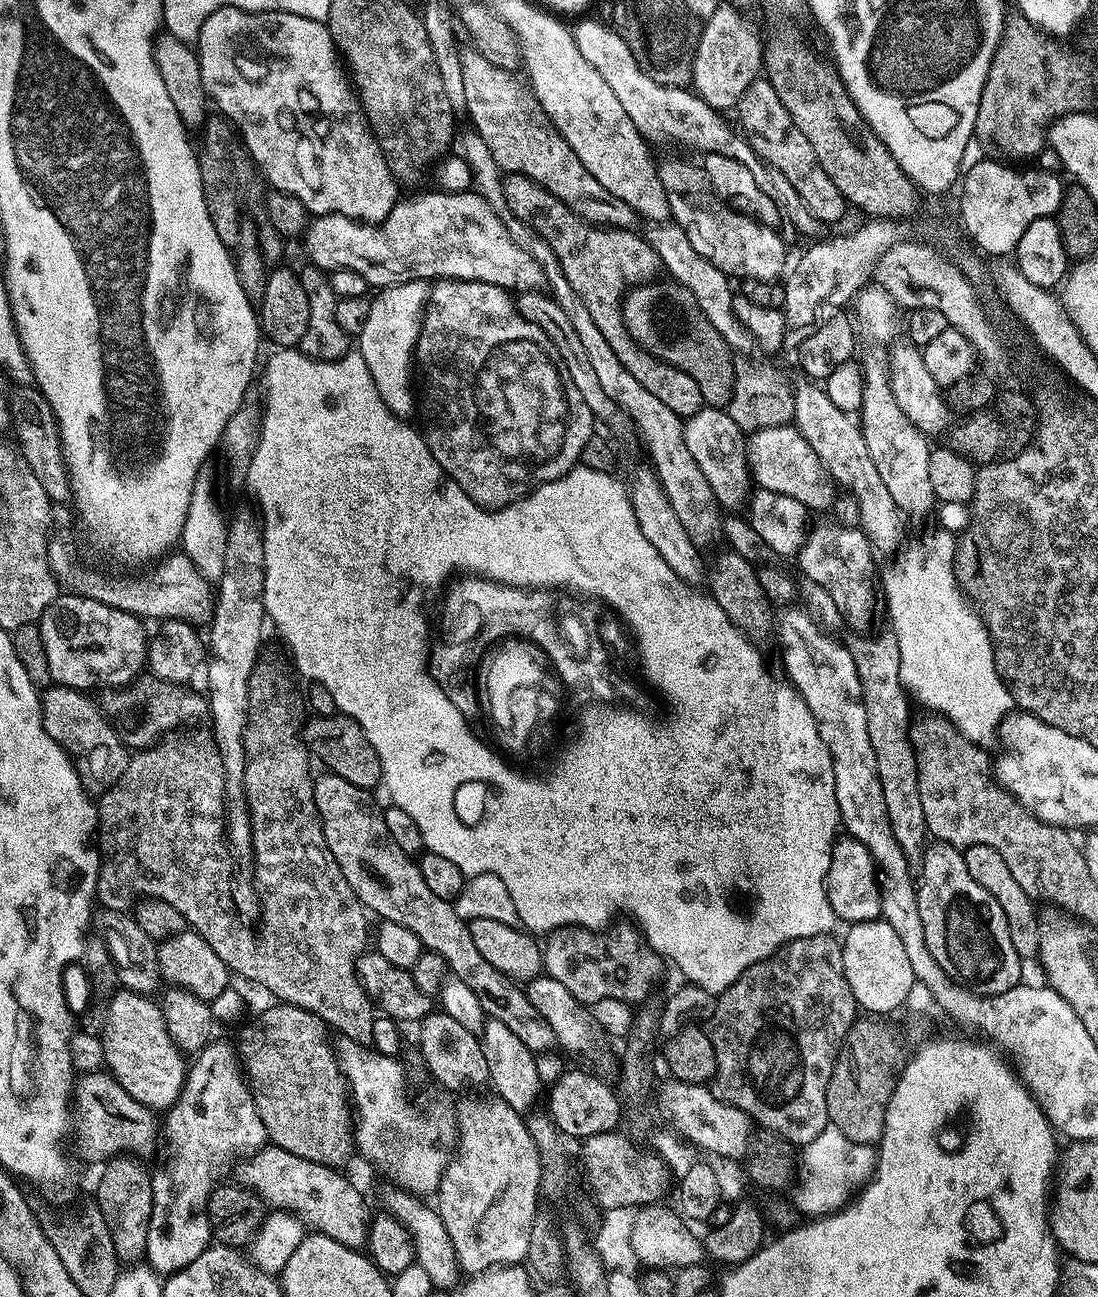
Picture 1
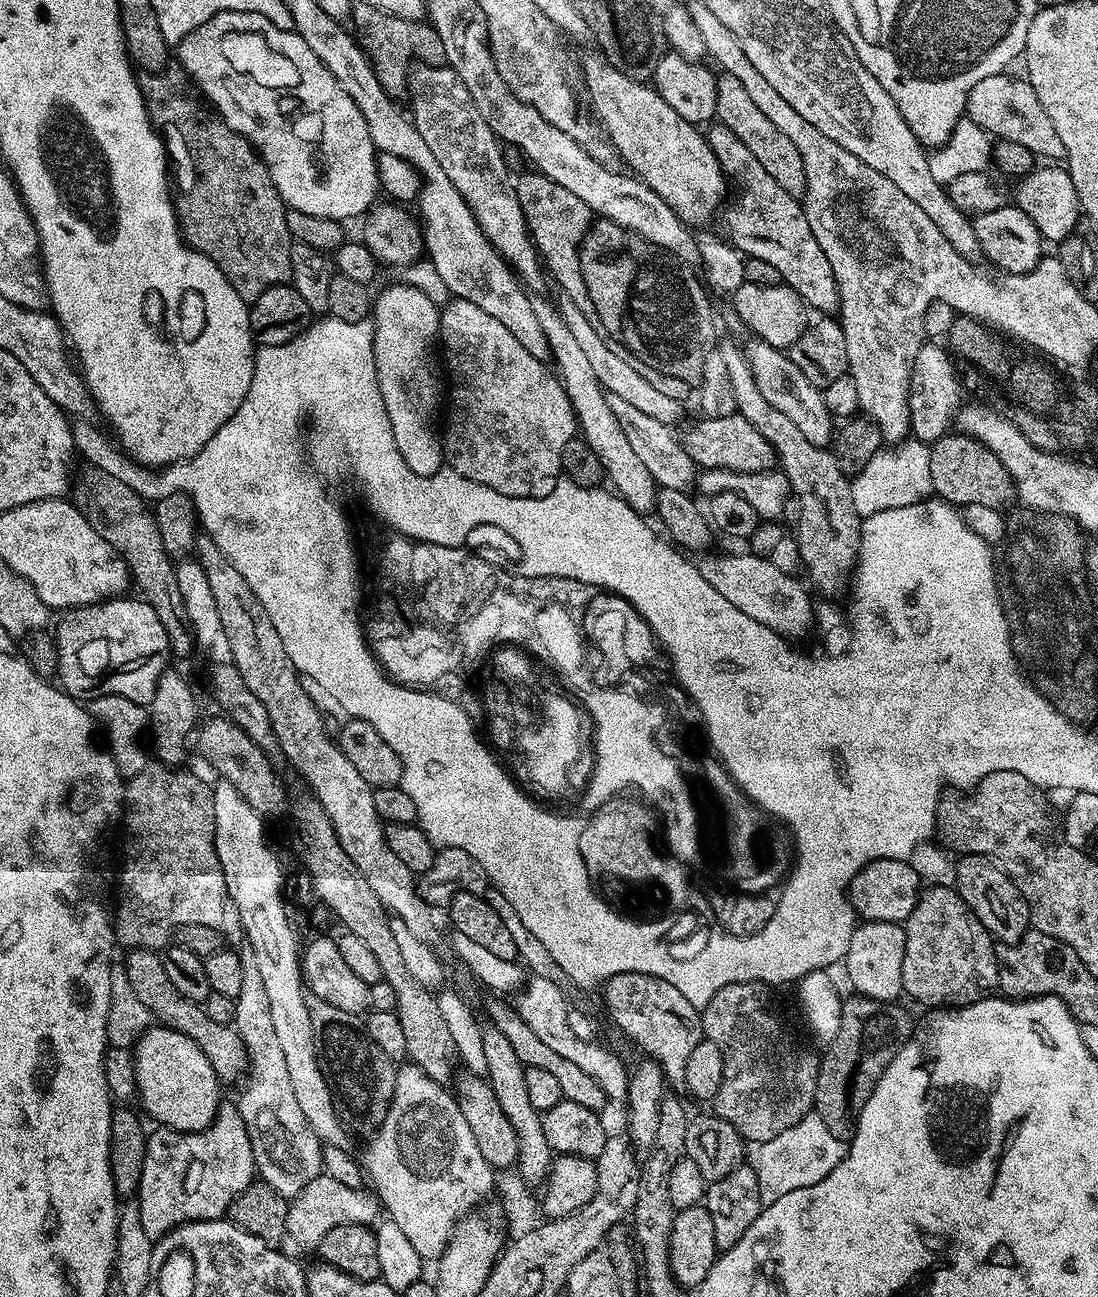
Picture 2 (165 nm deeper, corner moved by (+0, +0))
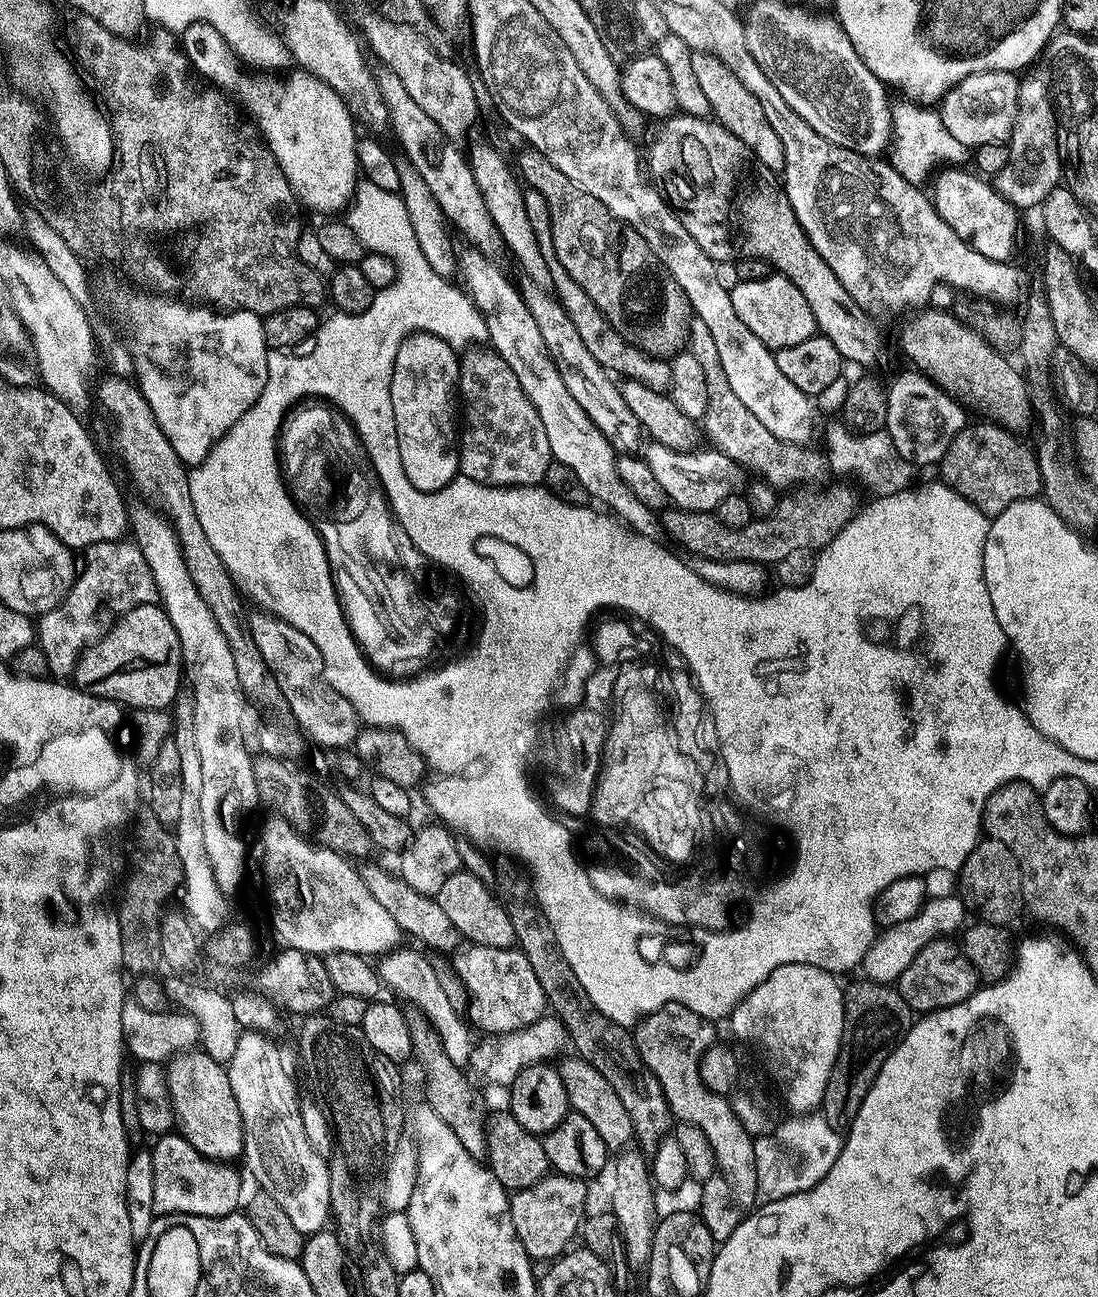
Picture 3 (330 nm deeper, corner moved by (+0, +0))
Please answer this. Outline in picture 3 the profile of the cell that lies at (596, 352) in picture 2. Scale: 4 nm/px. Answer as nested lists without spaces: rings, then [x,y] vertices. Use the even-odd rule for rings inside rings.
[[[476,140],[466,148],[466,157],[474,182],[478,184],[478,190],[482,190],[482,202],[486,202],[486,210],[490,210],[490,218],[499,239],[503,245],[505,242],[512,250],[527,279],[533,280],[538,286],[551,289],[550,270],[546,270],[546,258],[542,258],[542,250],[538,250],[538,238],[534,234],[534,226],[530,226],[530,218],[526,218],[524,192],[510,164],[508,169],[503,154],[484,140]]]

